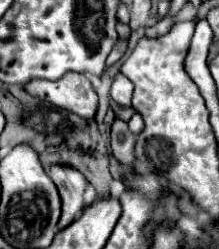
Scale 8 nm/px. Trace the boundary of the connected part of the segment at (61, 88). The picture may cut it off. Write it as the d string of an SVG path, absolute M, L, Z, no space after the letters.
M68 72L54 82L32 80L26 84L26 90L40 100L52 102L72 114L80 114L82 118L94 118L98 110L98 94L94 92L90 80L78 72Z

